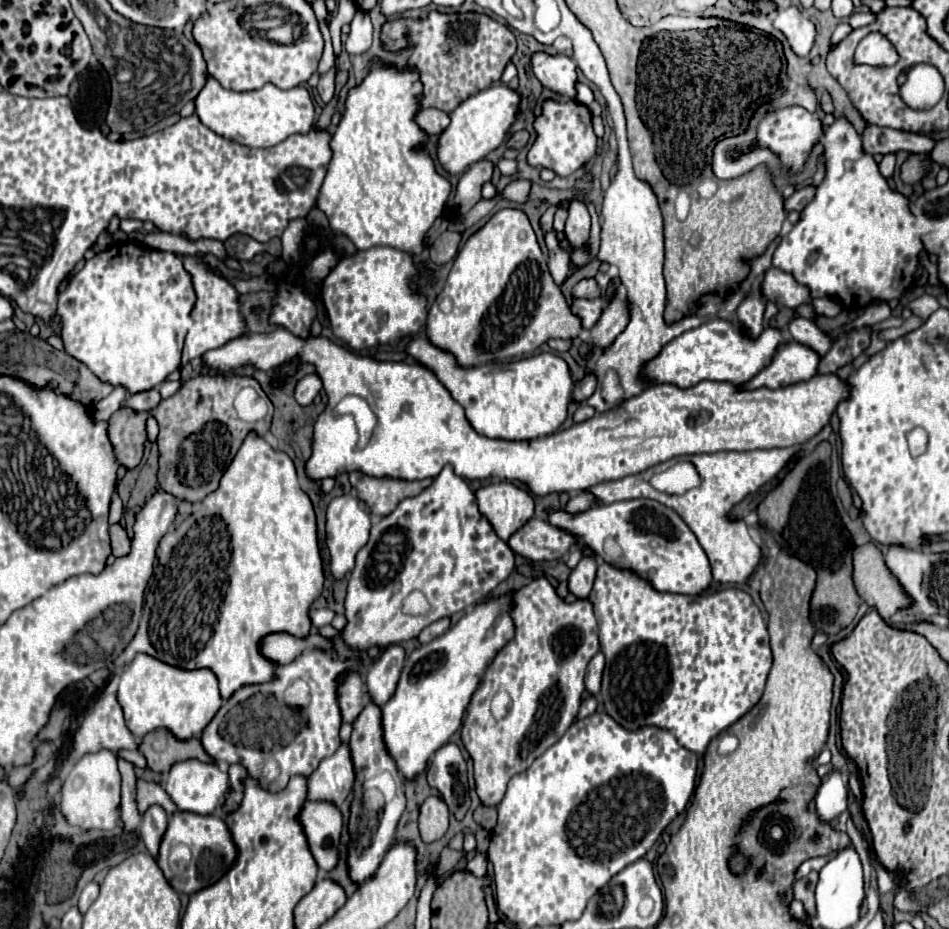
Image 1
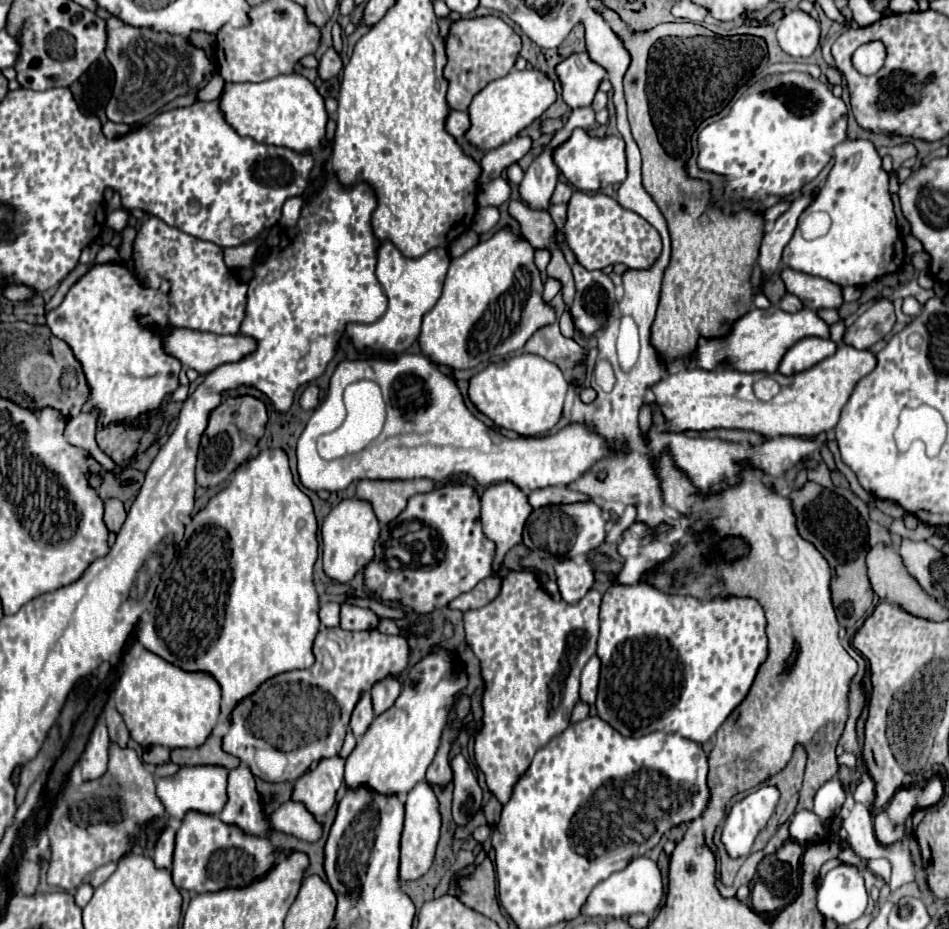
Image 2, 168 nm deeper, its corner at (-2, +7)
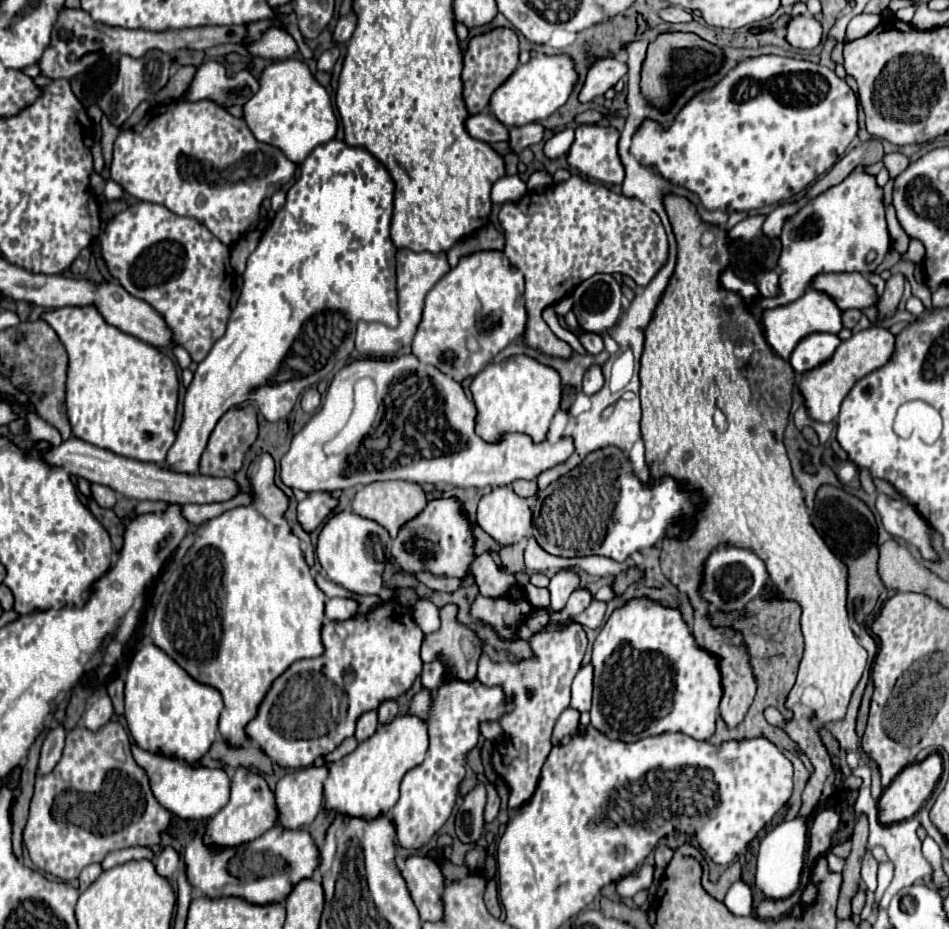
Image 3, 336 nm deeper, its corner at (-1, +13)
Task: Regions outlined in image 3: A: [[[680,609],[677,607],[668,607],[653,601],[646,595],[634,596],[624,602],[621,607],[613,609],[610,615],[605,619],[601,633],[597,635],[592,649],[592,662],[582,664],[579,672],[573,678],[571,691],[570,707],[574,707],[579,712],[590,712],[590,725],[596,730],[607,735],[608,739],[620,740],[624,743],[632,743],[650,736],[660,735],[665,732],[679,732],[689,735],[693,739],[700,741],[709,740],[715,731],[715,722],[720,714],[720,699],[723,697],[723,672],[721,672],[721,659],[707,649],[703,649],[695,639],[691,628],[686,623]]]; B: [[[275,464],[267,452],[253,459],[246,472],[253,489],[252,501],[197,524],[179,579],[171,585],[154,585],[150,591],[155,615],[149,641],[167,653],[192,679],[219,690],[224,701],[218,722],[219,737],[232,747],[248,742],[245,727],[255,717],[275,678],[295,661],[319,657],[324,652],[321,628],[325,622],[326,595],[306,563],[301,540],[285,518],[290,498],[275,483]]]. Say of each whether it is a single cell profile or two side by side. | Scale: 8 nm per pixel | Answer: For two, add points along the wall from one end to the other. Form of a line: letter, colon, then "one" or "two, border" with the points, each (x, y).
A: two, border (592, 662), (593, 688), (590, 711)
B: one

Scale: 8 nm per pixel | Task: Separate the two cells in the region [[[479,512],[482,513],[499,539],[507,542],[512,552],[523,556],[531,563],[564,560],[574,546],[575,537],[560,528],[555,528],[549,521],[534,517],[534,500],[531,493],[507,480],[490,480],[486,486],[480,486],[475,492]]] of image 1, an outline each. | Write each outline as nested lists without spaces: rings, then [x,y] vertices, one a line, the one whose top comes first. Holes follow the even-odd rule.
[[[490,480],[476,490],[475,497],[479,512],[504,542],[535,515],[531,493],[512,481]]]
[[[532,517],[522,528],[507,540],[512,552],[523,556],[531,563],[564,560],[576,539],[549,521]]]

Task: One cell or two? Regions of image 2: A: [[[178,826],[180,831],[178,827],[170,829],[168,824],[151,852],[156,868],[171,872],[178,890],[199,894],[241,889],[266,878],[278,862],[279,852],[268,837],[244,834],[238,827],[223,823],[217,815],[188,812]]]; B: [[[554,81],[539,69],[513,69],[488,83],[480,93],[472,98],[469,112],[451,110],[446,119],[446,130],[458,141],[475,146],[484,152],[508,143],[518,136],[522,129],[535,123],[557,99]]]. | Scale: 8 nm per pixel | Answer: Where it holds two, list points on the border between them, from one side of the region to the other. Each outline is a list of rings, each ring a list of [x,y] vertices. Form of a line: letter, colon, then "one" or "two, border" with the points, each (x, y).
A: two, border (176, 829), (174, 832), (171, 871)
B: two, border (469, 112), (470, 126), (463, 135), (464, 140)

